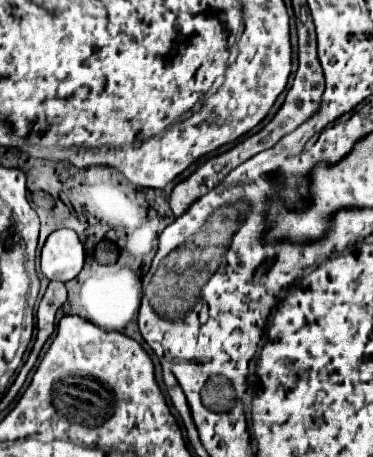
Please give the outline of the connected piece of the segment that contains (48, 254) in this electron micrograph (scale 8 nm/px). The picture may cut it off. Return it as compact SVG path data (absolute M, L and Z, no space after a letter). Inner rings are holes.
M61 228L55 230L43 246L41 272L49 280L69 282L81 272L83 260L85 260L85 252L77 234L73 230Z

